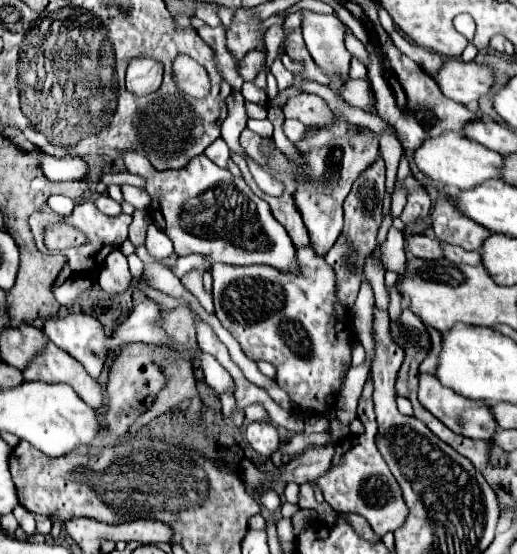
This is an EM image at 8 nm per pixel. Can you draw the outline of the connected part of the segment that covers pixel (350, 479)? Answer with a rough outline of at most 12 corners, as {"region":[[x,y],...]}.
{"region":[[372,380],[358,418],[366,432],[336,448],[318,480],[336,512],[360,514],[378,538],[408,516],[376,448]]}

